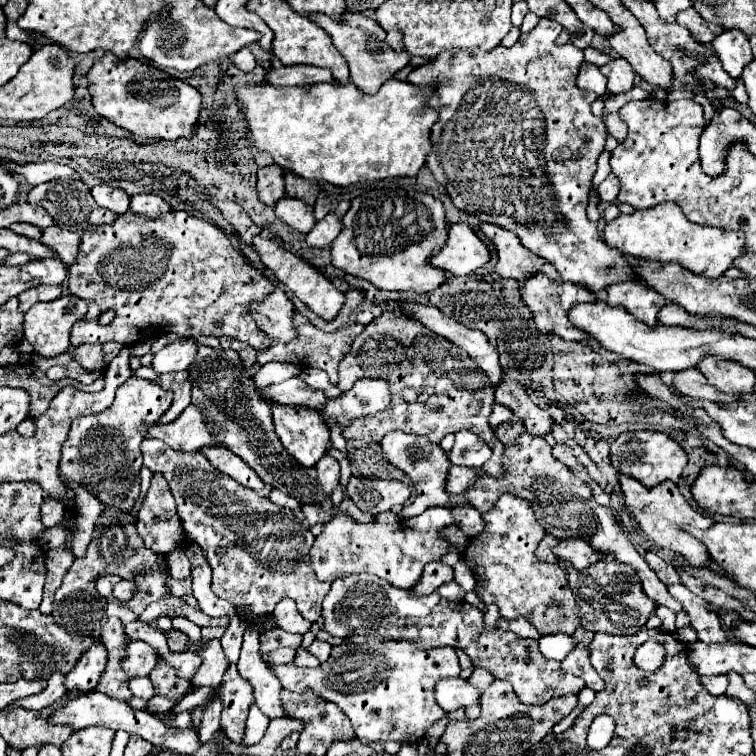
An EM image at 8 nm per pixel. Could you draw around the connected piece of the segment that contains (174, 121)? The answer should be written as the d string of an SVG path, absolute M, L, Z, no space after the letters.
M106 52L94 62L86 78L96 112L136 136L164 140L190 138L198 124L200 92L182 80L170 78L154 66Z

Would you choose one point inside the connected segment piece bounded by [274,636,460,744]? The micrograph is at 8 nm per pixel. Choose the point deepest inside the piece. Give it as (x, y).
(386, 687)

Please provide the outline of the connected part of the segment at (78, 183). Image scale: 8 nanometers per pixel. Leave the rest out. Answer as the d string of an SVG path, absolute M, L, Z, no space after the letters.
M50 180L50 182L38 184L28 192L28 202L44 206L48 210L48 214L56 220L58 226L62 226L66 230L72 230L72 232L76 230L78 234L92 228L92 226L108 224L116 218L114 212L108 212L94 202L94 198L90 194L90 188L82 180Z

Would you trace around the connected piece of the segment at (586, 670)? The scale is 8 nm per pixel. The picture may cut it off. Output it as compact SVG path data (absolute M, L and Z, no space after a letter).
M578 644L570 652L570 656L566 660L562 660L562 670L572 672L574 676L582 678L586 682L586 686L592 688L594 692L600 692L600 688L604 688L604 680L600 680L600 676L592 668L590 656L588 656L588 650L584 648L584 644Z

